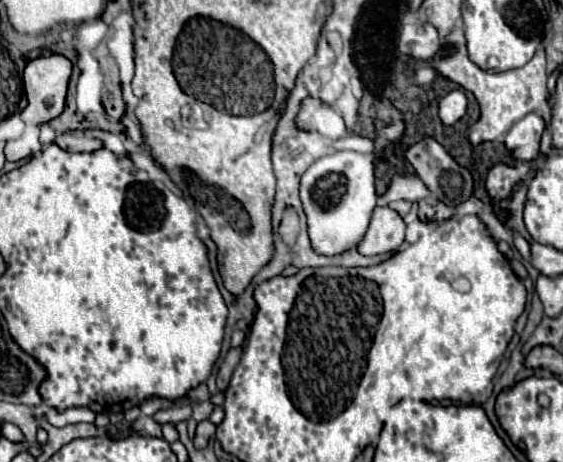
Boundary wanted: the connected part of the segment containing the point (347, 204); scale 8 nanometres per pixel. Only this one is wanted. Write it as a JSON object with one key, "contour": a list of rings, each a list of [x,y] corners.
{"contour":[[[335,151],[315,161],[301,179],[299,195],[303,213],[307,217],[307,235],[315,253],[335,257],[343,251],[357,249],[359,239],[367,233],[371,213],[375,209],[375,177],[373,177],[373,153]]]}

